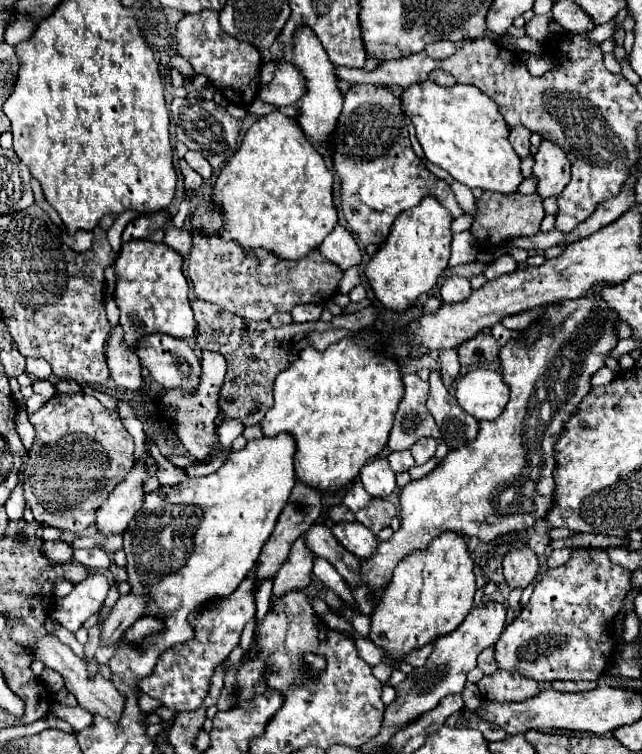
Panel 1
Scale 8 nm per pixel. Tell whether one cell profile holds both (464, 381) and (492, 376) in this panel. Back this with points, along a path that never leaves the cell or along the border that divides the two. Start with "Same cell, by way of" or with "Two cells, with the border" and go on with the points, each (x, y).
Same cell, by way of (478, 379)

